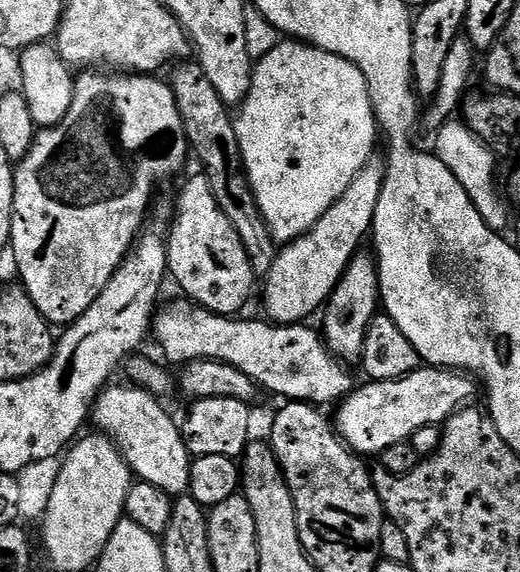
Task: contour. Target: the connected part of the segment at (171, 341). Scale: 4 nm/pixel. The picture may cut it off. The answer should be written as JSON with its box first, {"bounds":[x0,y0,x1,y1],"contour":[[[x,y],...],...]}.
{"bounds":[153,302,357,405],"contour":[[[182,302],[160,306],[153,320],[153,339],[155,335],[163,350],[162,358],[168,364],[182,365],[195,359],[232,363],[262,390],[264,387],[275,395],[284,395],[282,398],[287,401],[316,405],[338,405],[357,386],[357,380],[351,376],[352,368],[331,354],[322,334],[316,328],[314,331],[307,327],[311,325],[306,322],[273,323],[262,318],[215,315],[197,303]]]}

